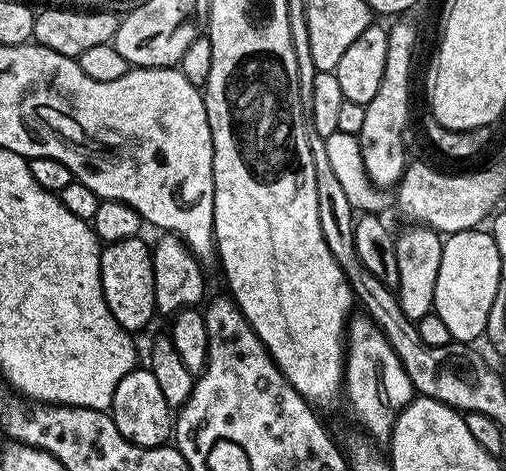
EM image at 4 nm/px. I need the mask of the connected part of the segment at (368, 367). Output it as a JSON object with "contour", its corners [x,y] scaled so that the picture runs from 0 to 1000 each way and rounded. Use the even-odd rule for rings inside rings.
{"contour":[[[727,673],[692,675],[686,688],[678,839],[684,849],[690,845],[698,862],[700,885],[721,904],[719,921],[739,936],[761,936],[775,926],[789,877],[820,843],[804,786],[791,771],[765,715]]]}

